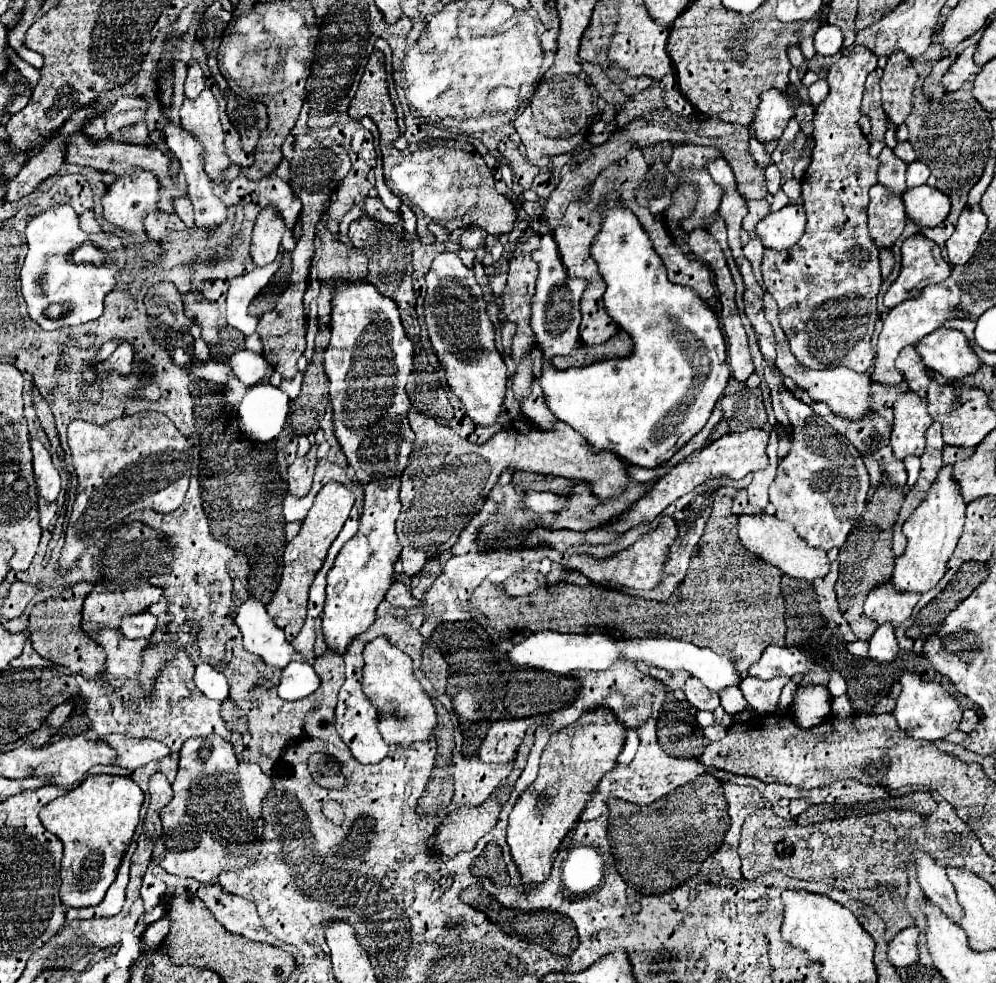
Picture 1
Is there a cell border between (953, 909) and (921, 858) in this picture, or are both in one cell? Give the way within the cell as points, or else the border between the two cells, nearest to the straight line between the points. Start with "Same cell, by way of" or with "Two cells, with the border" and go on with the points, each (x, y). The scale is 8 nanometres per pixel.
Same cell, by way of (952, 901)

